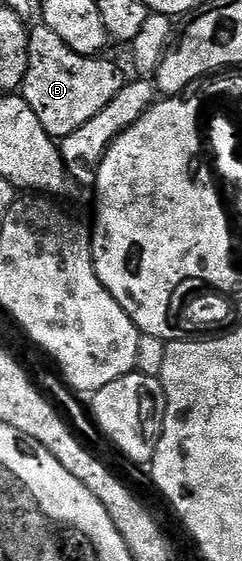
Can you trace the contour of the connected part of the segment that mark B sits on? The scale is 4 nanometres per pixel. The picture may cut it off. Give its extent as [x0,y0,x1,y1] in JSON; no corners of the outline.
[19,25,126,139]

